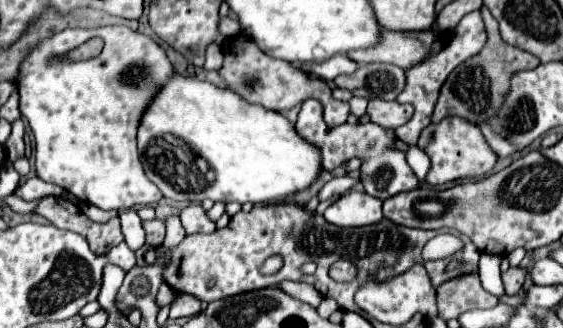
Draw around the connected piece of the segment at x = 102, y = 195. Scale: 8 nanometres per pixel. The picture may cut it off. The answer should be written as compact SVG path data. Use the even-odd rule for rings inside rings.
M103 26L103 28L67 28L51 38L45 38L21 64L19 74L19 96L21 114L27 118L35 136L35 170L45 182L57 184L63 190L77 196L81 202L93 204L101 210L129 210L133 206L155 204L163 198L159 188L145 176L139 150L137 130L141 118L163 84L175 74L165 50L139 32L127 26ZM93 36L101 36L105 46L97 58L85 62L51 62L51 54L65 54L67 50L83 44Z

